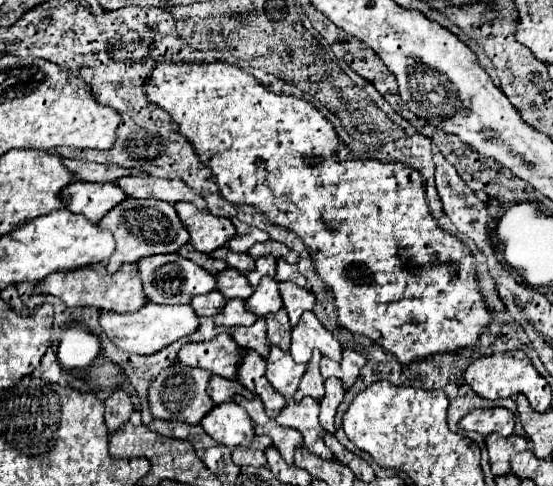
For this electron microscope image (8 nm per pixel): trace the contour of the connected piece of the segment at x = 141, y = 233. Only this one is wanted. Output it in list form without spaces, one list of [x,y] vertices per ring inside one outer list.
[[[127,197],[119,205],[115,205],[99,223],[99,229],[109,229],[117,241],[113,255],[107,261],[107,271],[115,273],[123,263],[135,263],[141,257],[157,255],[157,253],[177,253],[181,245],[189,241],[187,229],[181,225],[171,203],[157,199],[131,199]]]

